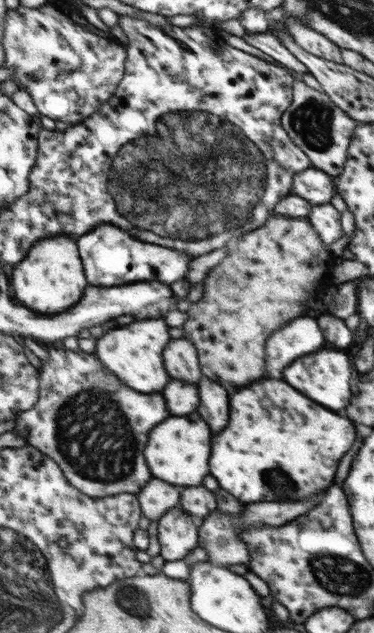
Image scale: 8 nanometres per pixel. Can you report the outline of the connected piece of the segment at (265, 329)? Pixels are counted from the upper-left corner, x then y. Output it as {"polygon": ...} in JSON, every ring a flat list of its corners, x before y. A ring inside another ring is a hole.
{"polygon":[[271,213,265,224,261,227,247,232,240,236,238,245,230,251,228,257,223,260,223,263,213,268,204,281,204,296,195,304,191,305,191,308,187,311,190,315,188,322,183,325,184,336,187,338,195,348,198,349,200,357,201,370,207,378,213,379,215,382,219,382,221,385,228,389,229,393,237,391,237,389,243,389,247,383,251,381,257,381,261,377,267,375,267,369,265,369,265,363,267,363,267,345,268,337,276,332,278,329,285,327,292,319,303,316,305,309,307,309,307,303,313,301,313,291,317,291,317,285,319,285,319,279,327,275,327,271,331,271,333,267,333,259,329,257,329,253,325,251,323,243,321,243,320,236,316,232,312,221,308,217,287,217,281,213]]}

